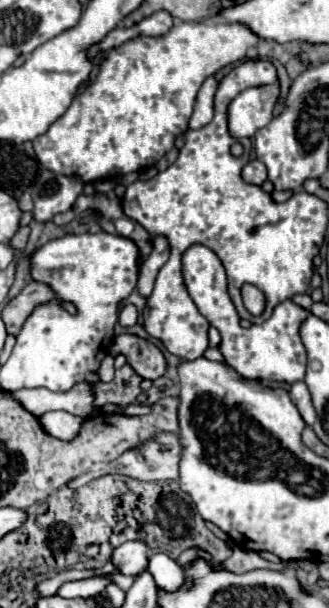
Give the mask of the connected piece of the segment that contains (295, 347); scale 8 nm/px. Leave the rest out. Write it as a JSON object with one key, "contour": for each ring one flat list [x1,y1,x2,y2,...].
{"contour":[[193,244,183,252,181,264,183,264,185,288,191,300,195,302,197,310,209,320,211,326,219,330,221,334,219,348,225,356,225,362,233,370,237,370,243,378,253,378,253,380,275,380,275,382,287,382,287,384,304,380,307,354,299,338,299,326,307,316,311,316,307,308,297,306,291,300,285,300,273,310,273,316,263,324,241,328,239,314,227,294,225,268,217,258,217,254,203,244]]}

